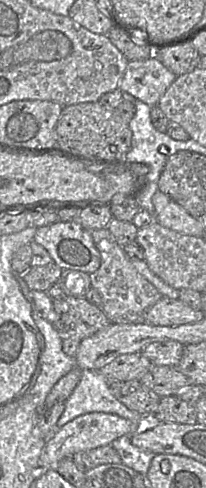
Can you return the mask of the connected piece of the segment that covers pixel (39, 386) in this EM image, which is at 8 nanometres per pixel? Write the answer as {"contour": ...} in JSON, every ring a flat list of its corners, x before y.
{"contour":[[34,305,32,317,43,335,43,351,40,357,40,373,35,385,29,393,37,405,37,413,44,413,44,402,54,385,68,372,76,367,75,357,70,357,63,352,63,336,54,325,39,316]]}

